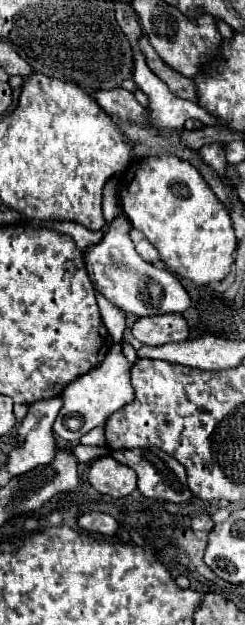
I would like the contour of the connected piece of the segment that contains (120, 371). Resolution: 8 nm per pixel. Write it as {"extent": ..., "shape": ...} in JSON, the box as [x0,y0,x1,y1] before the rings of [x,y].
{"extent":[53,345,133,441],"shape":[[[115,345],[99,367],[95,367],[93,371],[87,371],[85,375],[71,381],[63,389],[63,393],[61,393],[63,407],[53,425],[55,435],[59,435],[65,441],[79,441],[91,429],[95,429],[99,425],[103,427],[115,411],[129,405],[133,399],[133,387],[129,381],[129,373],[131,373],[131,365],[123,359],[119,345]]]}

